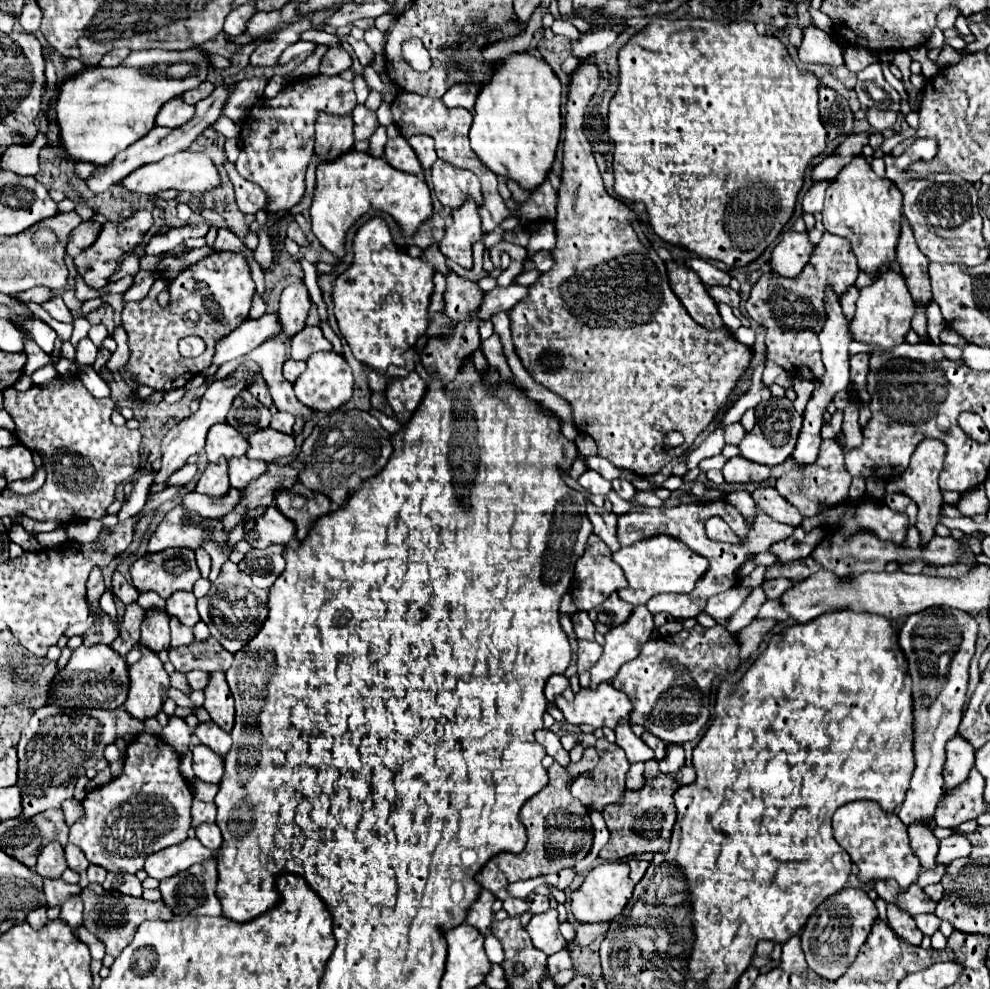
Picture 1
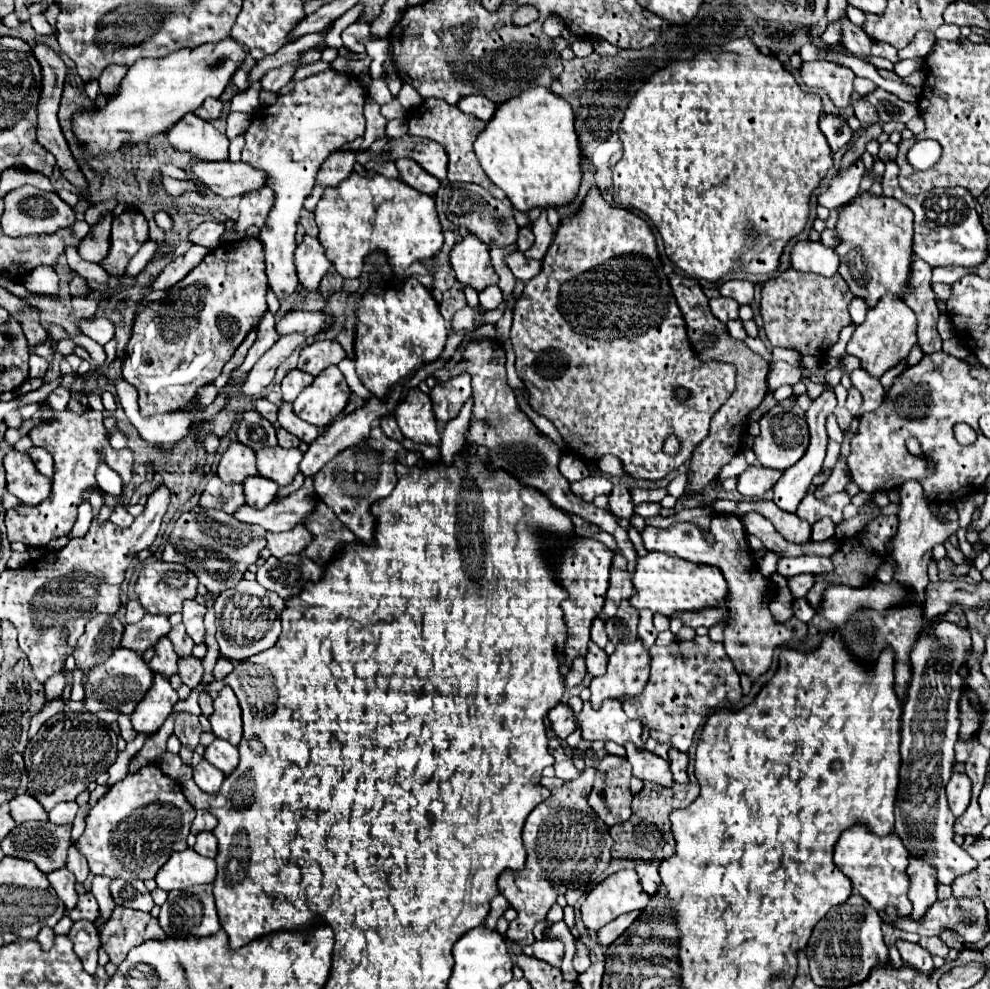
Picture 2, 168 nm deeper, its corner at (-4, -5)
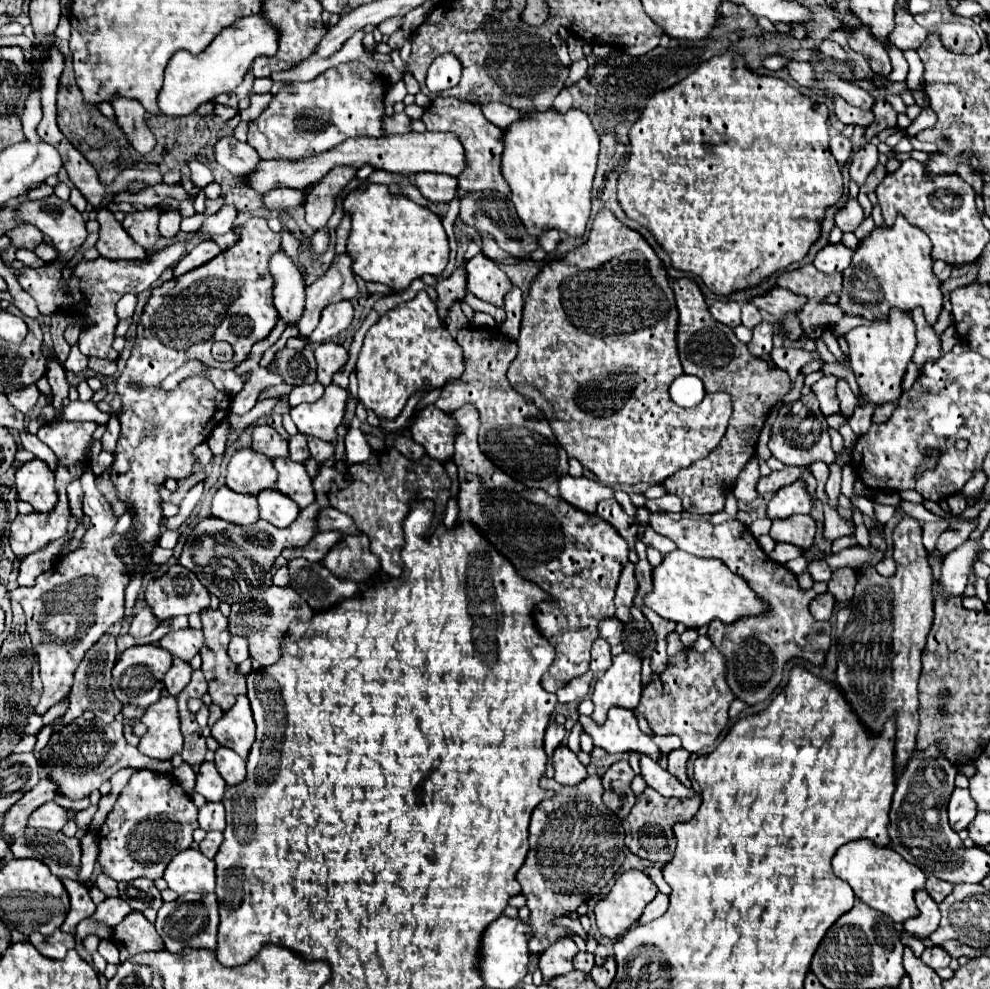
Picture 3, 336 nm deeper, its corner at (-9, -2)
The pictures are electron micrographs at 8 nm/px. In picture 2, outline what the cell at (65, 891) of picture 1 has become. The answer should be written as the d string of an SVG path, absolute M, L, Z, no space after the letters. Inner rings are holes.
M84 892L84 894L78 894L78 906L72 908L72 910L66 910L64 912L68 918L72 918L74 922L76 920L90 920L94 922L96 920L96 914L98 914L98 904L96 904L96 898L92 896L92 892Z

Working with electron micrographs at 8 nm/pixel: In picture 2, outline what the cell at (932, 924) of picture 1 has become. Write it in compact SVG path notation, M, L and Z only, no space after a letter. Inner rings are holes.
M936 936L936 938L920 938L920 944L930 952L930 954L934 954L934 956L942 956L942 958L946 958L948 956L948 946Z

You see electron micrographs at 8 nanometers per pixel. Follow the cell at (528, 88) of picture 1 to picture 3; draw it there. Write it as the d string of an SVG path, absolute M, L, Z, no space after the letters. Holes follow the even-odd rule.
M553 109L545 113L535 113L533 117L525 117L513 123L503 133L503 157L501 157L501 173L511 187L511 201L517 209L517 215L529 235L539 237L543 231L557 229L571 237L581 237L585 233L589 211L591 211L591 189L593 177L597 169L599 155L599 135L591 125L587 113L579 109L571 109L567 115L561 115Z

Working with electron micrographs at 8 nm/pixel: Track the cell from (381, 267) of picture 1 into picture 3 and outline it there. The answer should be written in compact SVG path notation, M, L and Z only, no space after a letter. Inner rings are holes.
M421 291L413 301L387 311L377 325L367 331L357 359L357 397L367 411L393 421L417 391L443 389L445 383L459 379L463 371L465 363L461 347L441 323L435 303Z

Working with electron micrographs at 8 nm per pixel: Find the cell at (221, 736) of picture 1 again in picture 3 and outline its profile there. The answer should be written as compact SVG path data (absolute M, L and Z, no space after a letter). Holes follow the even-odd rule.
M219 747L215 751L215 767L229 787L237 785L245 779L245 761L227 747Z

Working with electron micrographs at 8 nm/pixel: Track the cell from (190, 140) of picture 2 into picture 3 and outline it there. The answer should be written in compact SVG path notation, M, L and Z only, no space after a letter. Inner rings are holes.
M223 137L215 145L215 161L229 169L233 177L245 179L245 175L257 167L261 157L257 157L257 151L253 151L249 143L241 143L235 137Z

